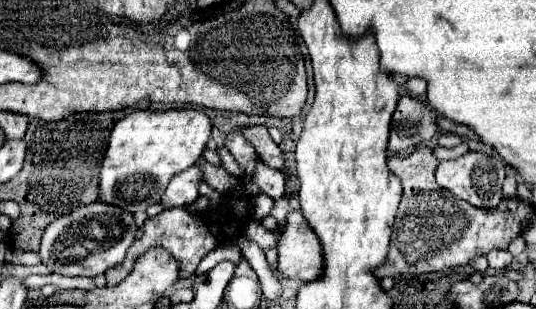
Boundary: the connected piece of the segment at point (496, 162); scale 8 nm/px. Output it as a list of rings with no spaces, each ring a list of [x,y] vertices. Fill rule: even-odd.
[[[469,151],[453,161],[441,161],[437,167],[437,183],[439,187],[451,191],[455,197],[471,203],[479,209],[493,209],[501,203],[501,187],[505,181],[505,163],[497,153],[481,153]]]

